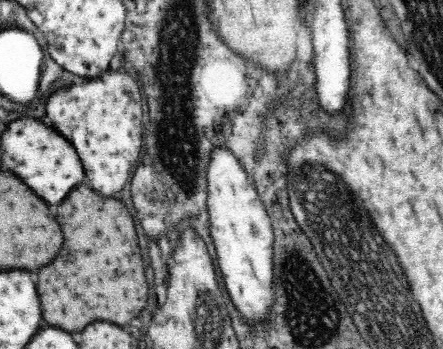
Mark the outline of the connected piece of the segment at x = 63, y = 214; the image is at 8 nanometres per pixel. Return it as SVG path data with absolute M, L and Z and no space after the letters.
M84 183L58 205L56 217L64 231L64 247L54 261L38 269L36 281L44 319L66 331L80 331L98 319L128 325L148 301L148 283L130 211L122 201L102 197Z

